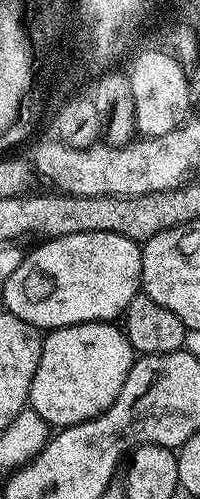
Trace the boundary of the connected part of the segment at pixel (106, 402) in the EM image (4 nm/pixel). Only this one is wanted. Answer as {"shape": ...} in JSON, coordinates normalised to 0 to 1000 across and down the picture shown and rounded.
{"shape":[[[570,645],[390,647],[340,655],[285,655],[230,665],[205,723],[185,723],[185,747],[165,747],[155,766],[150,822],[180,824],[260,858],[310,860],[420,848],[515,832],[585,804],[605,788],[605,772],[625,772],[625,756],[645,756],[645,739],[675,729],[685,707],[610,653]]]}

